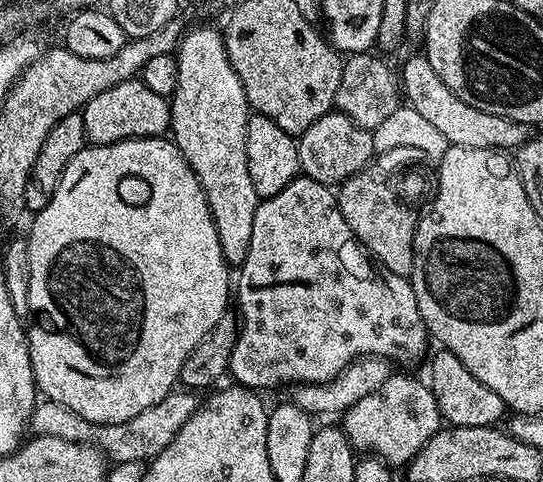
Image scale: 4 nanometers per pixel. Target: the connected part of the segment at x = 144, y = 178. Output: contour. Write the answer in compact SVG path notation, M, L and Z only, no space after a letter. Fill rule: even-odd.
M165 136L128 137L111 145L87 144L86 148L78 152L76 159L72 159L72 163L64 167L64 175L60 175L60 183L52 199L48 199L48 207L33 214L32 220L34 222L30 225L30 233L28 232L32 259L32 279L28 279L28 340L34 384L37 385L39 394L47 401L55 401L68 407L68 411L76 411L80 419L88 419L101 425L124 423L135 415L140 415L140 411L156 407L156 403L175 392L184 359L192 355L200 339L209 337L212 327L220 323L220 319L232 305L232 269L226 264L224 251L220 249L220 235L216 233L216 223L212 219L208 199L192 167L188 167L184 155L173 140ZM130 185L142 193L150 193L150 198L143 205L125 201L122 193L128 192Z

